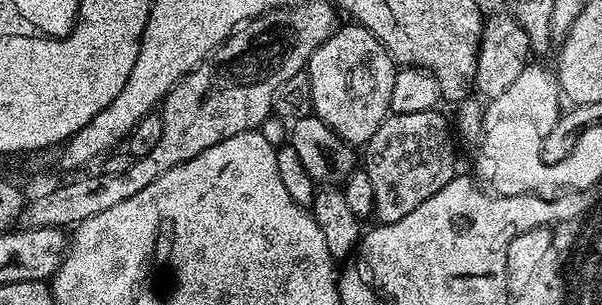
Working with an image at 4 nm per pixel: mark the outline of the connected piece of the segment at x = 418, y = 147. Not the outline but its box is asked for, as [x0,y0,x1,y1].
[362,110,457,224]

